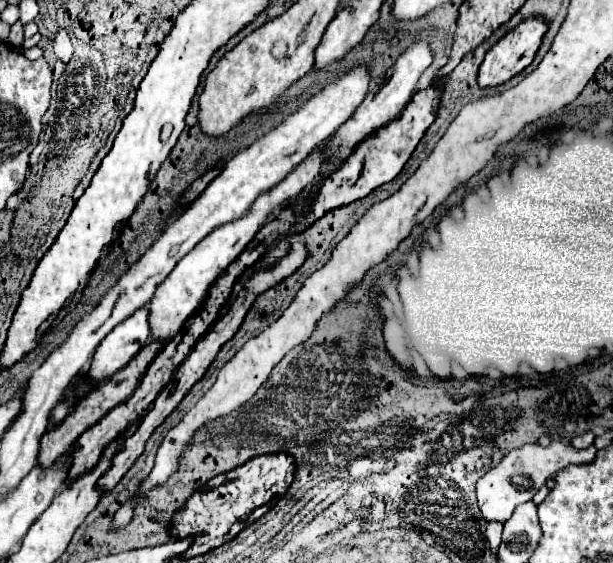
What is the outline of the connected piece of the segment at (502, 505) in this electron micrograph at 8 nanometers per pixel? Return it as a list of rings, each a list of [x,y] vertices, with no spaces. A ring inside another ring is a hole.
[[[552,441],[550,445],[524,445],[520,449],[510,451],[494,469],[490,469],[482,479],[476,483],[476,497],[478,497],[478,507],[480,513],[486,521],[500,521],[506,523],[512,515],[512,511],[520,505],[526,503],[534,497],[534,493],[546,483],[546,479],[554,473],[564,469],[566,465],[580,465],[588,463],[596,457],[596,447],[588,449],[574,449],[572,445],[564,445],[562,441]]]

